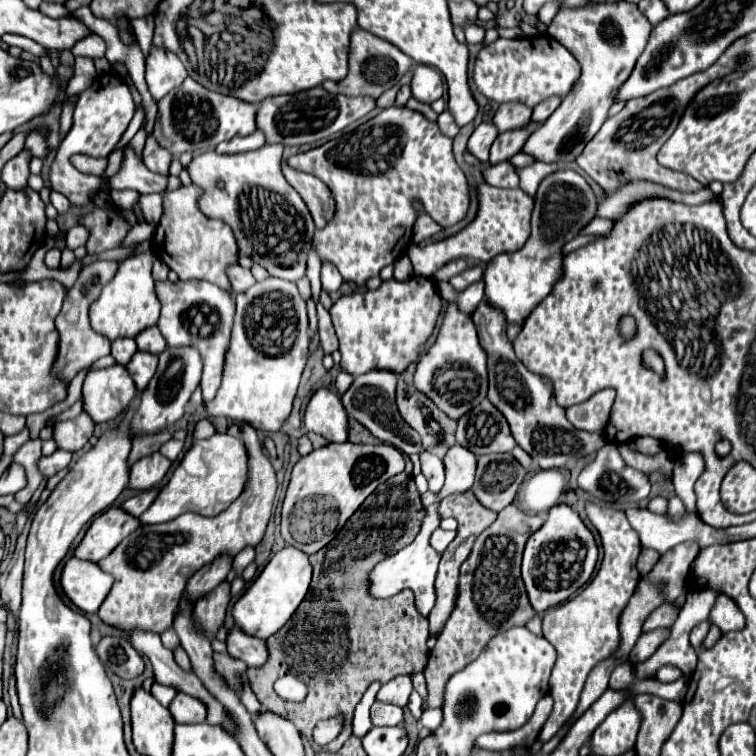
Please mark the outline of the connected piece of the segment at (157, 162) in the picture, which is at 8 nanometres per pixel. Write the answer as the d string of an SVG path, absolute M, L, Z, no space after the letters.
M149 134L147 142L145 142L145 148L143 148L143 162L145 162L145 166L149 170L153 170L153 172L165 172L165 174L169 174L171 158L173 156L165 148L161 148L157 144L153 134Z

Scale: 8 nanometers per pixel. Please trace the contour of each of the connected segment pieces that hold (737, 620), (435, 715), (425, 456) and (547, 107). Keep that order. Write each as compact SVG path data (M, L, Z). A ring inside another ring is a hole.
M717 596L709 620L721 630L721 632L731 632L731 630L743 630L745 628L745 616L739 610L739 606L727 598L727 596Z
M437 708L437 710L425 710L421 714L421 720L419 722L421 722L423 728L433 730L437 724L441 724L441 708Z
M421 444L415 446L413 454L419 454L421 458L421 470L423 470L423 476L429 480L429 490L431 492L439 492L445 484L445 472L443 472L443 460L429 454Z
M551 96L551 98L543 100L543 104L537 104L537 106L533 108L533 120L539 122L539 124L543 124L543 122L555 112L555 108L557 108L559 104L561 104L561 96Z

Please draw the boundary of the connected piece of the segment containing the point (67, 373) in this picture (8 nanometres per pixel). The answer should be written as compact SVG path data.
M97 260L97 262L91 262L87 266L83 266L83 270L79 272L79 278L77 282L73 284L73 288L67 292L67 298L63 302L63 308L55 320L55 326L59 330L59 356L55 360L55 366L53 366L53 372L57 376L61 376L65 382L73 380L73 376L85 368L85 366L91 366L95 360L103 358L109 354L109 348L111 348L111 342L107 336L103 334L97 334L91 324L89 324L89 308L91 304L99 298L103 286L115 276L119 268L119 262L109 262L109 260Z

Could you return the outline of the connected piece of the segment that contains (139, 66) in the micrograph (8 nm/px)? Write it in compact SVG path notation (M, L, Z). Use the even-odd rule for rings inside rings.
M87 6L75 10L73 14L77 18L81 18L85 26L93 28L93 32L99 34L105 40L105 44L107 44L105 58L109 60L109 64L111 66L113 64L123 64L127 68L127 72L133 78L139 94L143 96L143 108L145 108L145 114L147 114L147 126L145 126L145 130L151 132L153 124L155 124L155 114L157 114L155 108L157 108L157 104L151 98L151 94L147 90L147 84L145 84L145 56L143 56L143 52L141 52L135 36L133 36L133 44L123 44L121 38L117 36L117 30L109 22L105 22L101 18L95 18Z

